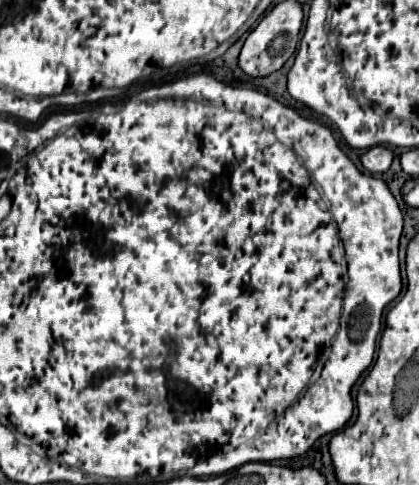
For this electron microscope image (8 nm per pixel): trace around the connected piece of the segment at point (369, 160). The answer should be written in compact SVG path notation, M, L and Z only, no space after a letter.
M373 147L367 153L363 153L361 163L369 173L383 173L391 167L393 161L393 153L385 147Z

